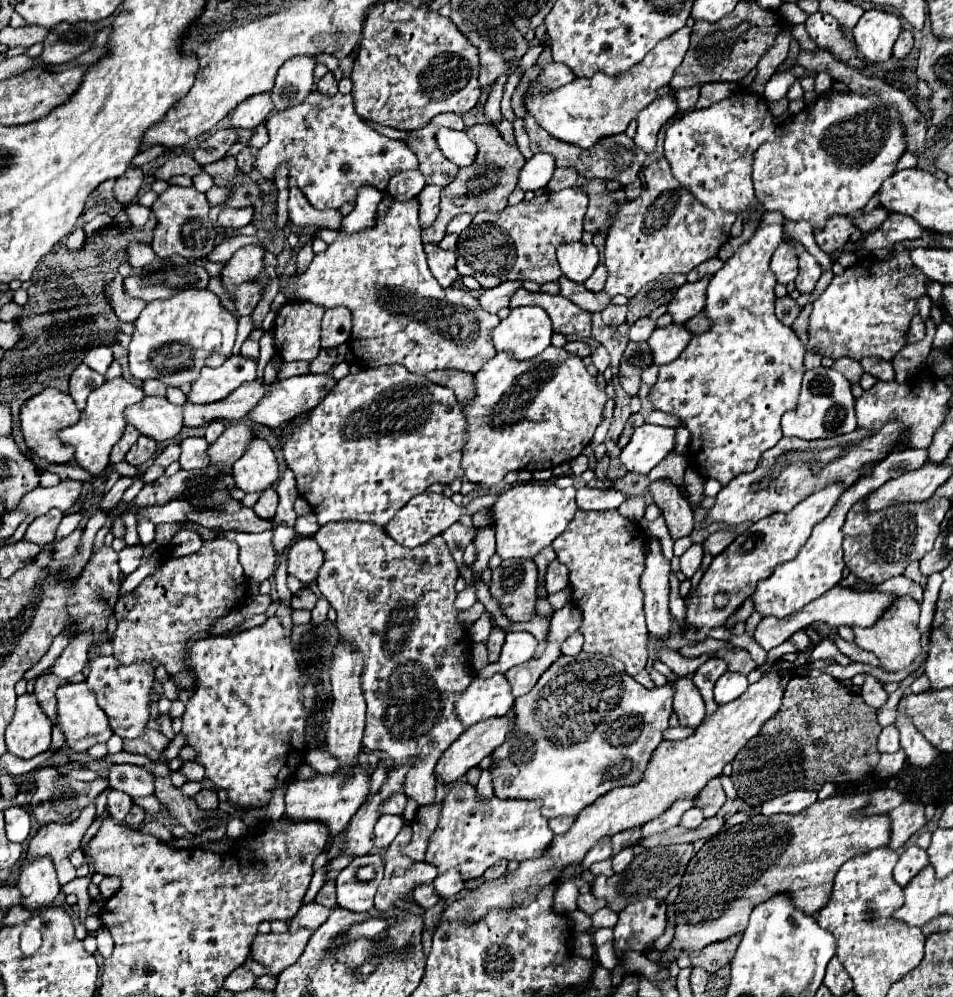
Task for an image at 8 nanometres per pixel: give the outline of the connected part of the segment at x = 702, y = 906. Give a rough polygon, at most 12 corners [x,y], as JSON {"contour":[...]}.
{"contour":[[862,795],[754,813],[690,859],[682,951],[744,933],[778,893],[818,913],[838,869],[890,841]]}

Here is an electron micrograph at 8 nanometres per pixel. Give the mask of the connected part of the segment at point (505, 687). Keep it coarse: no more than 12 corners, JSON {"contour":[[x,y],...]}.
{"contour":[[502,673],[474,679],[456,699],[464,727],[512,709]]}

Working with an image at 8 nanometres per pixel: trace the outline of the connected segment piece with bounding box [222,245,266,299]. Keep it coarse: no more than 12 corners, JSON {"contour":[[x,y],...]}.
{"contour":[[264,247],[238,249],[222,269],[226,293],[256,281],[264,269]]}

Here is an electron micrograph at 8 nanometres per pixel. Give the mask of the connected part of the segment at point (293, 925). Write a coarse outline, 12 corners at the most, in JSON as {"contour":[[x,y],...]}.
{"contour":[[304,905],[290,921],[290,933],[312,933],[328,919],[328,907]]}

